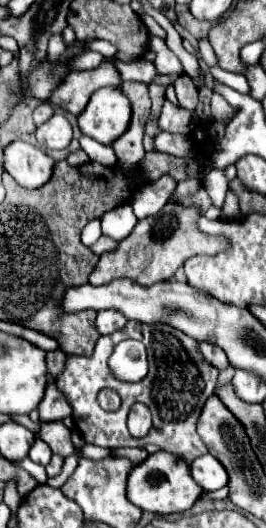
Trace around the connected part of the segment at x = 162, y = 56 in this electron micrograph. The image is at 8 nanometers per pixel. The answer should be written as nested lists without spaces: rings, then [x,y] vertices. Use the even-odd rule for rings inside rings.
[[[149,36],[149,50],[155,52],[155,66],[161,74],[181,74],[183,66],[177,56],[167,48],[163,38]]]

